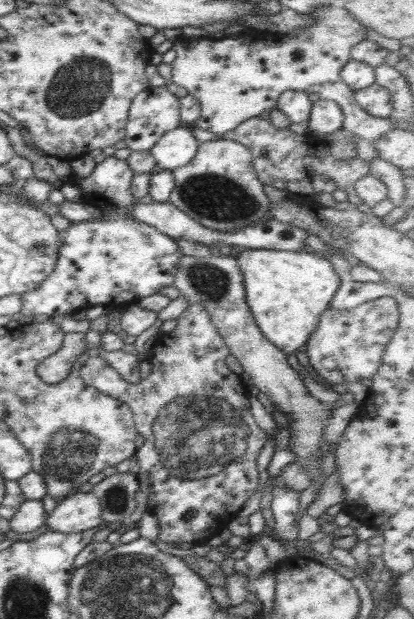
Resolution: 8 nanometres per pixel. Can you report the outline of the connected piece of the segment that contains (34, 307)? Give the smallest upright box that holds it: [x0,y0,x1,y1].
[20,156,184,319]

